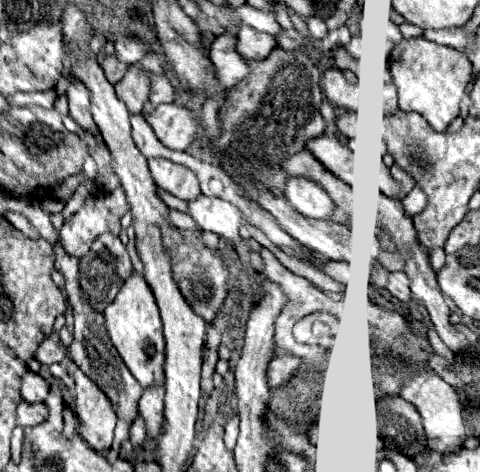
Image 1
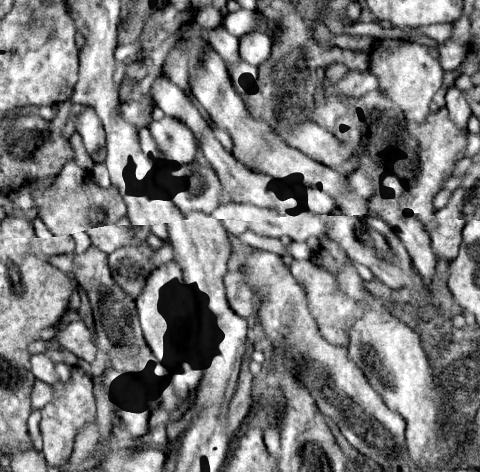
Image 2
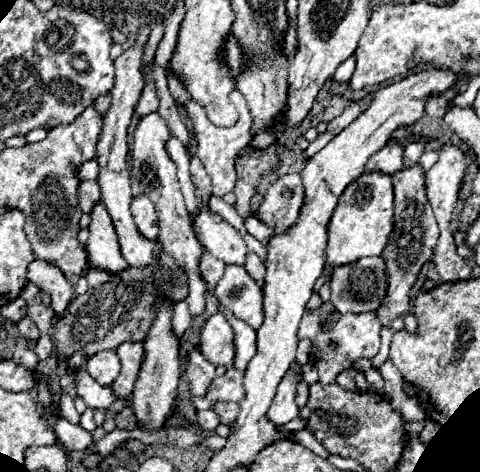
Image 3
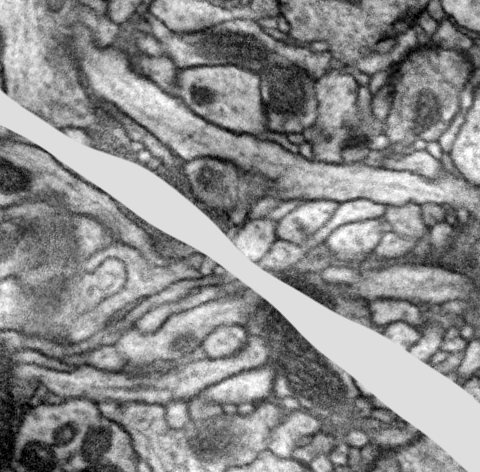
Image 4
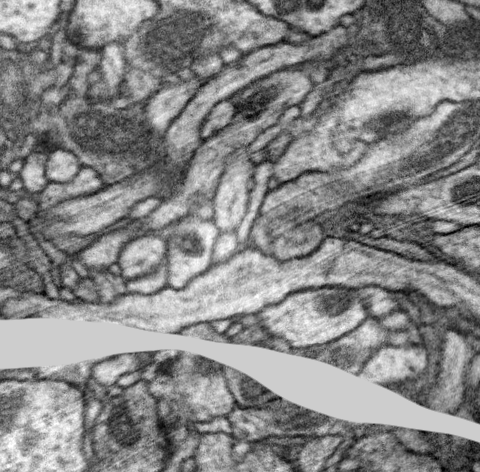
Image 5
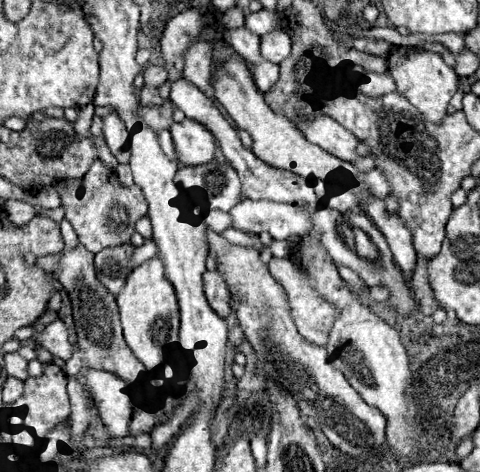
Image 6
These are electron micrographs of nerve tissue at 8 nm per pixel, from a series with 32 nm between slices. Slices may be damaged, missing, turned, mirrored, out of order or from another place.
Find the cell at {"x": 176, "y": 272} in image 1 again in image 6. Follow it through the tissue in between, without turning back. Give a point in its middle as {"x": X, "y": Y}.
{"x": 217, "y": 293}

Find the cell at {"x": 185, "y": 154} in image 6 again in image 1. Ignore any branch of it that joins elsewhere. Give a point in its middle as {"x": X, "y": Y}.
{"x": 175, "y": 126}

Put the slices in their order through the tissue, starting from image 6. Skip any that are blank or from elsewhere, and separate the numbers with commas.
6, 2, 5, 3, 4, 1

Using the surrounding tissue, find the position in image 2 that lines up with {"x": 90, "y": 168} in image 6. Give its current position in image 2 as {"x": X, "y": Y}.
{"x": 63, "y": 168}

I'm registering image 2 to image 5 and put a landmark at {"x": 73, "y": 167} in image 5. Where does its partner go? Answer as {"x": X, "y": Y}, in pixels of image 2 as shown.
{"x": 255, "y": 60}

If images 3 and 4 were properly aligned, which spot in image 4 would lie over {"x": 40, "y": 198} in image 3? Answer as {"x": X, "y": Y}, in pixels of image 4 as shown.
{"x": 209, "y": 454}

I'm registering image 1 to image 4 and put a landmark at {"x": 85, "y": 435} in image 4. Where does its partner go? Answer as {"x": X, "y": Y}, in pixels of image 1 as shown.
{"x": 467, "y": 267}

